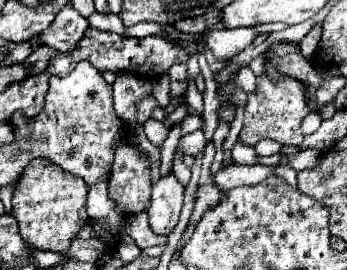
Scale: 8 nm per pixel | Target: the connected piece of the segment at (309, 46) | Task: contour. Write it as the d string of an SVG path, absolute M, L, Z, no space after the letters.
M317 24L299 43L301 53L306 59L312 60L315 50L317 48L317 44L320 40L321 34L321 25Z

